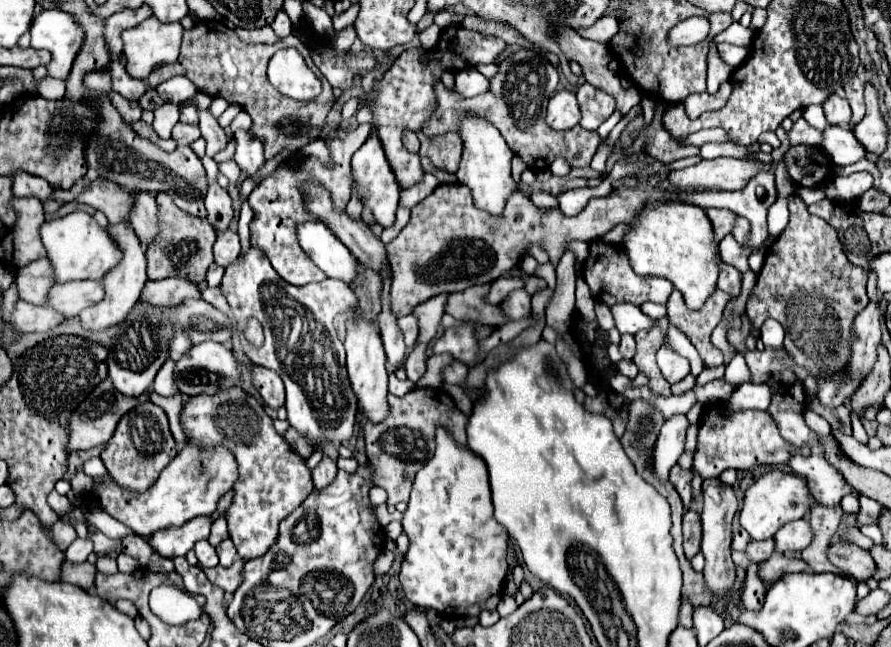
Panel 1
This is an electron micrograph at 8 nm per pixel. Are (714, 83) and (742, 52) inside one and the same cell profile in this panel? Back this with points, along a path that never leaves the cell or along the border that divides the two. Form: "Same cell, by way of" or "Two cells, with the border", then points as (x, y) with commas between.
Two cells, with the border (716, 47), (717, 54), (720, 56), (720, 59), (722, 59), (722, 61), (726, 63), (726, 65), (733, 67), (735, 70)

